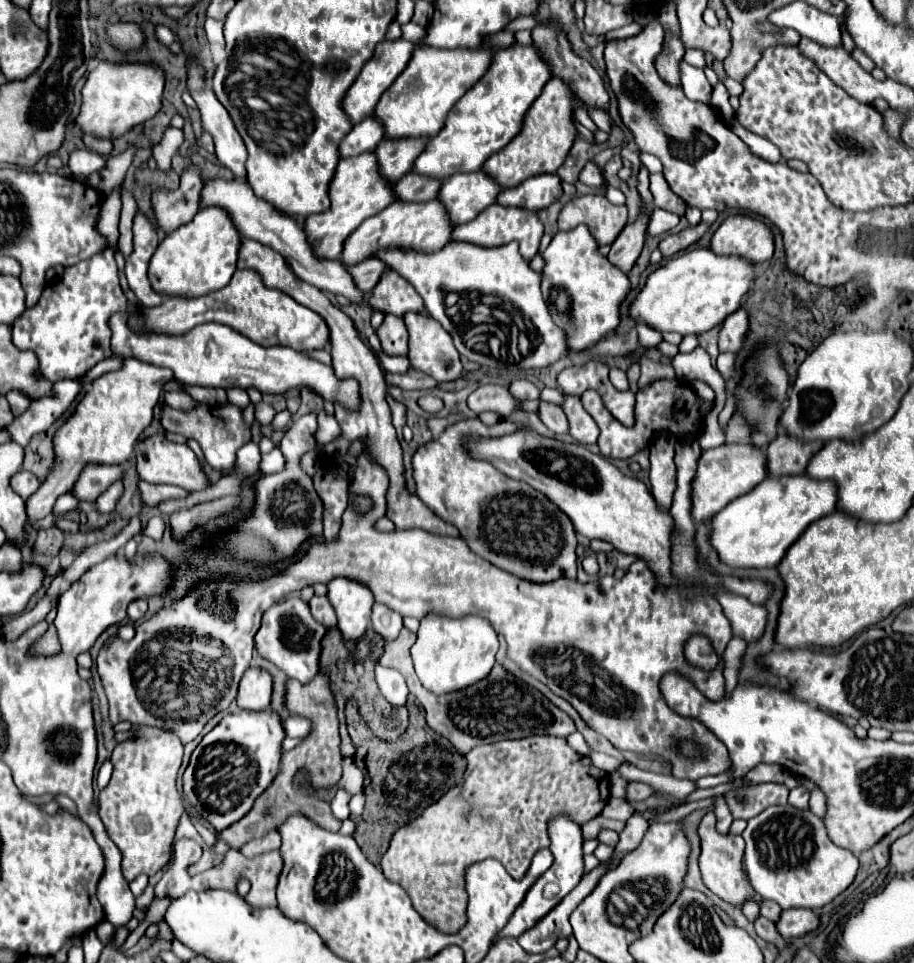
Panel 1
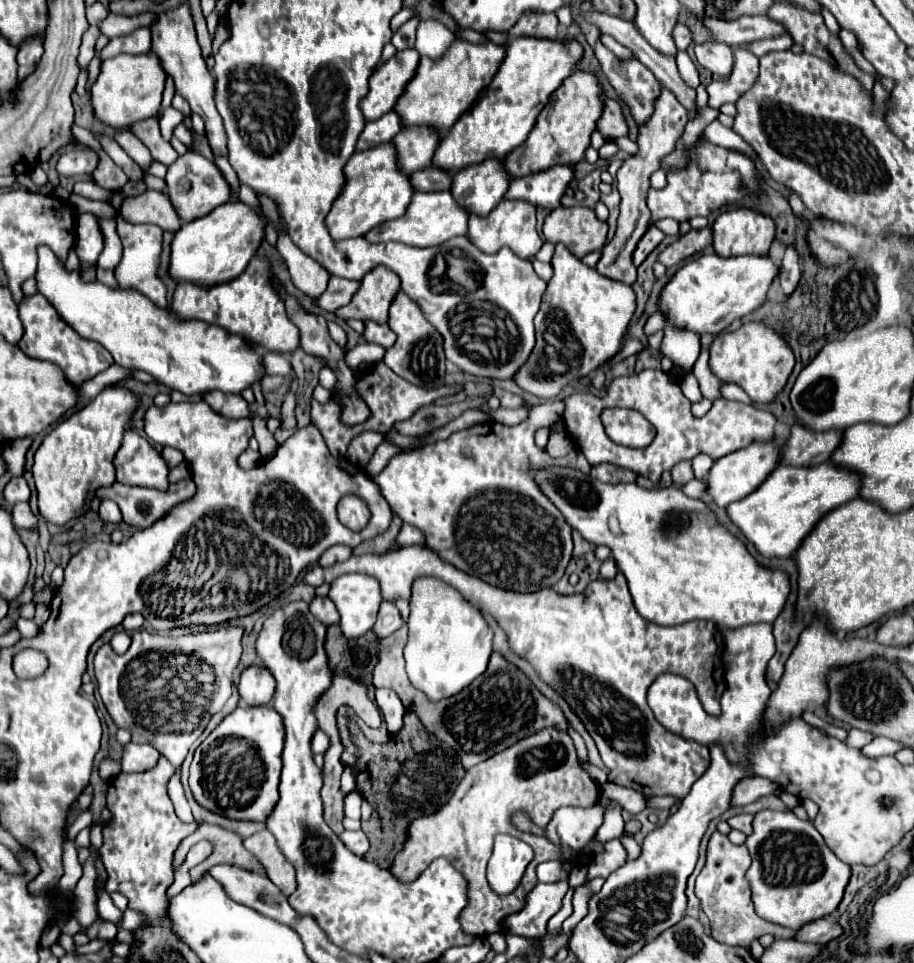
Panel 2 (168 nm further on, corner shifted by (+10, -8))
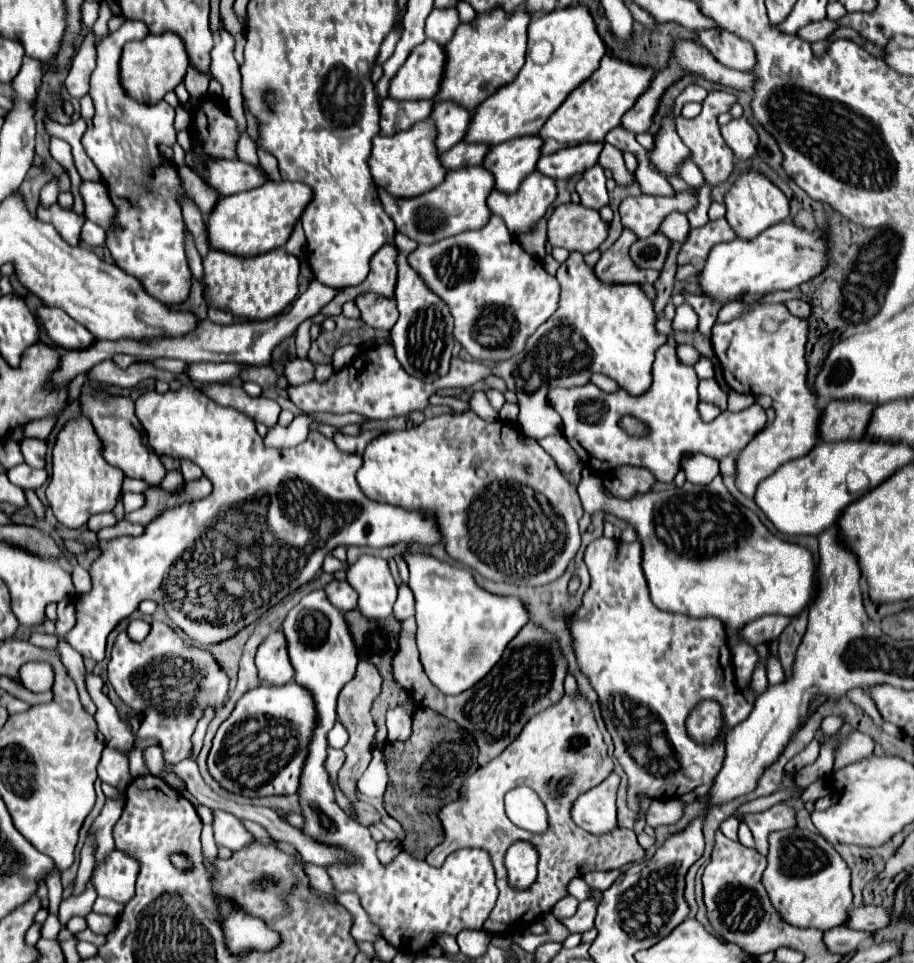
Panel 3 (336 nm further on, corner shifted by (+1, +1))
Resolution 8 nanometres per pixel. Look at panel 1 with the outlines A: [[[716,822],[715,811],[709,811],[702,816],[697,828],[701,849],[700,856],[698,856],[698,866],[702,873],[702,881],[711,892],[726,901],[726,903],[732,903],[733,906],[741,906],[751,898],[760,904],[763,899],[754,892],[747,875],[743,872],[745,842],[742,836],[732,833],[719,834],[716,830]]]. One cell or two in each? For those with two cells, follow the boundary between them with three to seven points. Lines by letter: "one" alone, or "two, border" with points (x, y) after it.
A: one

